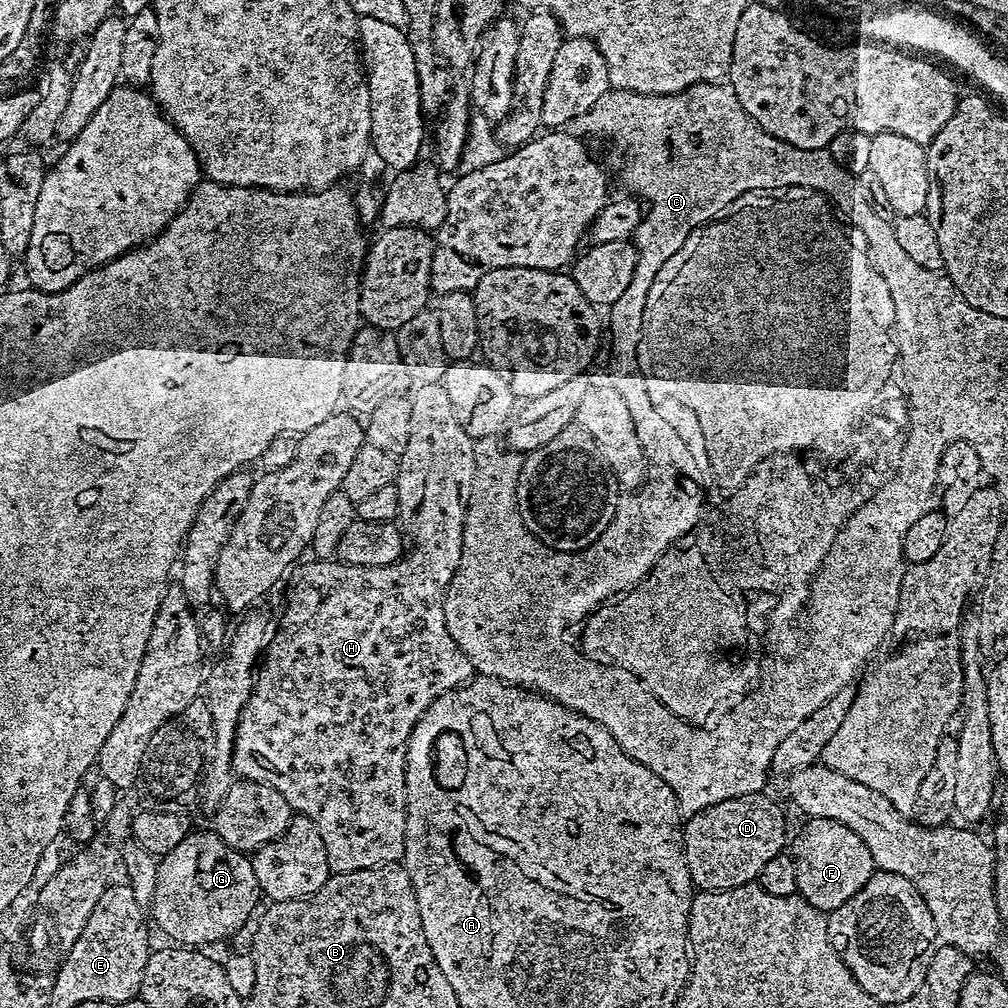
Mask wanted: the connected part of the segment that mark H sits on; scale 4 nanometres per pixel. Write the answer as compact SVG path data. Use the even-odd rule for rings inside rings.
M443 383L420 384L411 393L410 406L410 442L406 450L398 457L400 469L396 475L398 490L399 523L410 541L410 547L399 560L381 568L366 566L350 566L333 558L330 560L309 559L309 564L301 563L291 573L288 584L288 597L284 600L284 613L280 616L280 625L275 625L272 641L262 657L256 673L256 681L252 687L250 698L242 710L242 718L238 722L238 730L234 738L234 754L232 770L240 780L253 780L266 786L274 786L282 798L292 807L293 813L310 818L314 826L318 826L318 834L322 834L322 842L326 846L326 858L329 869L333 873L350 870L366 870L376 868L380 864L395 864L404 859L404 835L406 834L406 814L408 813L408 791L406 790L406 754L410 734L422 718L422 714L442 694L460 688L473 679L474 669L470 658L450 638L450 630L446 630L446 614L444 599L446 590L458 570L458 562L462 558L462 534L468 513L468 503L472 497L472 487L476 481L477 445L462 430L458 417L454 414L454 406L450 403L450 394L446 394Z

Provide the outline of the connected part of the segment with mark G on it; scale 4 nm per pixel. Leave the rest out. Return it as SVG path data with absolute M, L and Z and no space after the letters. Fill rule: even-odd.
M192 830L170 854L159 857L158 884L154 886L150 916L172 939L169 941L180 946L208 946L204 944L224 940L234 935L248 919L251 921L259 900L262 893L258 878L254 878L251 859L222 842L215 830Z

